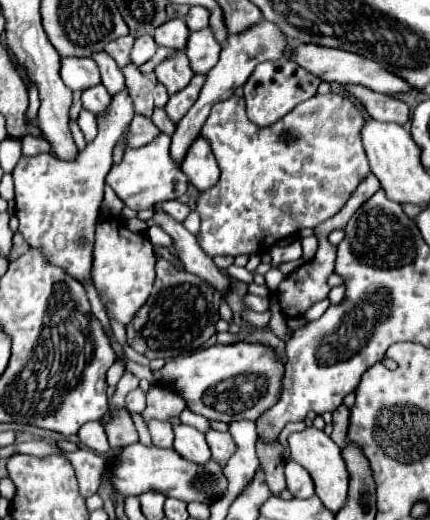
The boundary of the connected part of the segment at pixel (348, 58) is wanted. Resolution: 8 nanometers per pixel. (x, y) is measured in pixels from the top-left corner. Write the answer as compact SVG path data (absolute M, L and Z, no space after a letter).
M297 43L295 51L293 51L293 57L291 57L295 63L299 63L303 69L307 69L309 73L317 75L321 81L337 81L337 83L353 83L353 85L365 85L367 89L371 91L377 91L377 93L385 93L385 95L397 95L397 93L407 93L411 89L411 85L385 71L381 65L373 63L371 59L365 59L361 55L353 55L353 53L347 53L347 51L337 51L337 49L329 49L329 47L317 47L313 43Z

